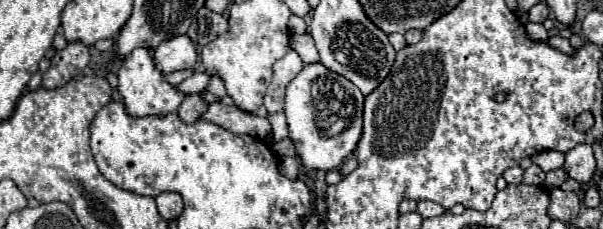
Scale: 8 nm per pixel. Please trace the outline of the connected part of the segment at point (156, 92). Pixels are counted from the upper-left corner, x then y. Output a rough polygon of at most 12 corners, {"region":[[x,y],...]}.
{"region":[[147,48],[121,64],[119,94],[131,116],[178,110],[177,92]]}

